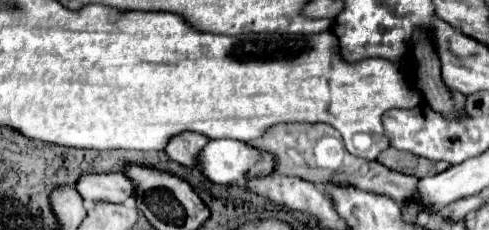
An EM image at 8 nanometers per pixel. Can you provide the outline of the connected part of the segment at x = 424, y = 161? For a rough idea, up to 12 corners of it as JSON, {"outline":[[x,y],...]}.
{"outline":[[388,148],[378,162],[390,170],[428,178],[450,166]]}

